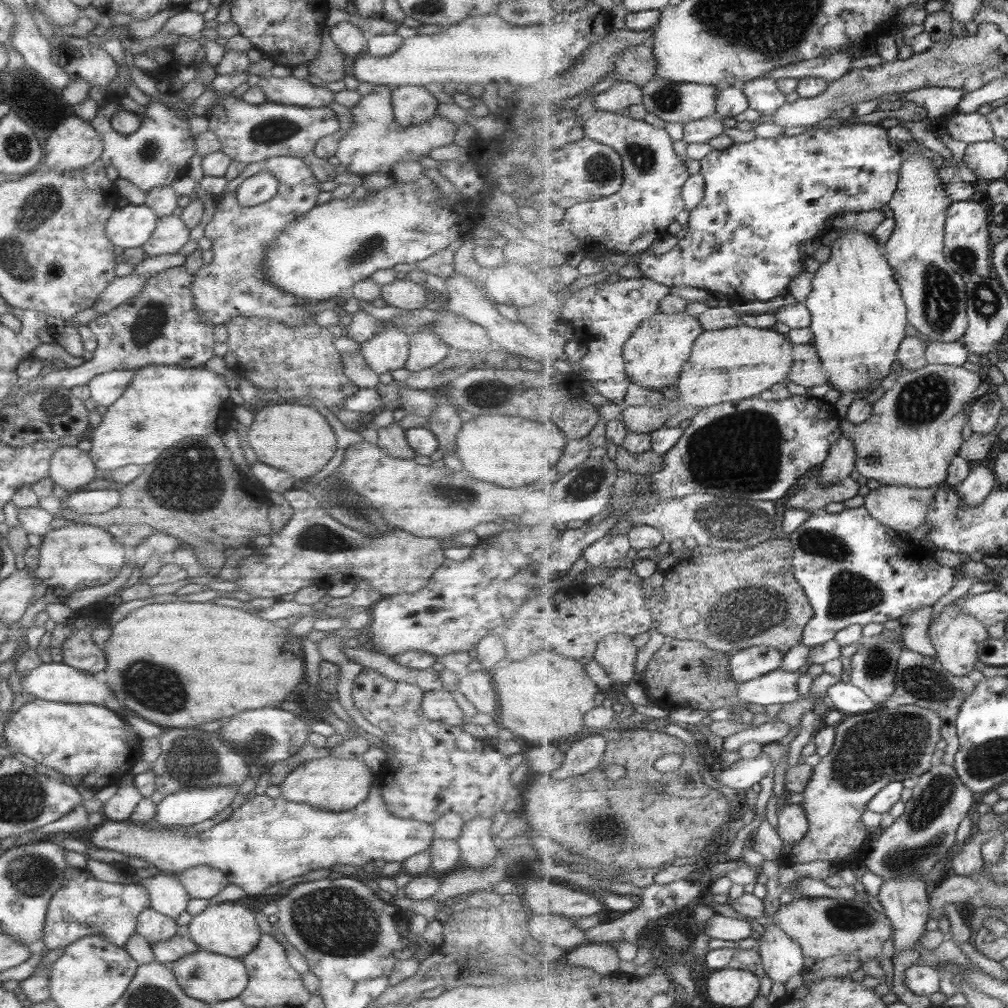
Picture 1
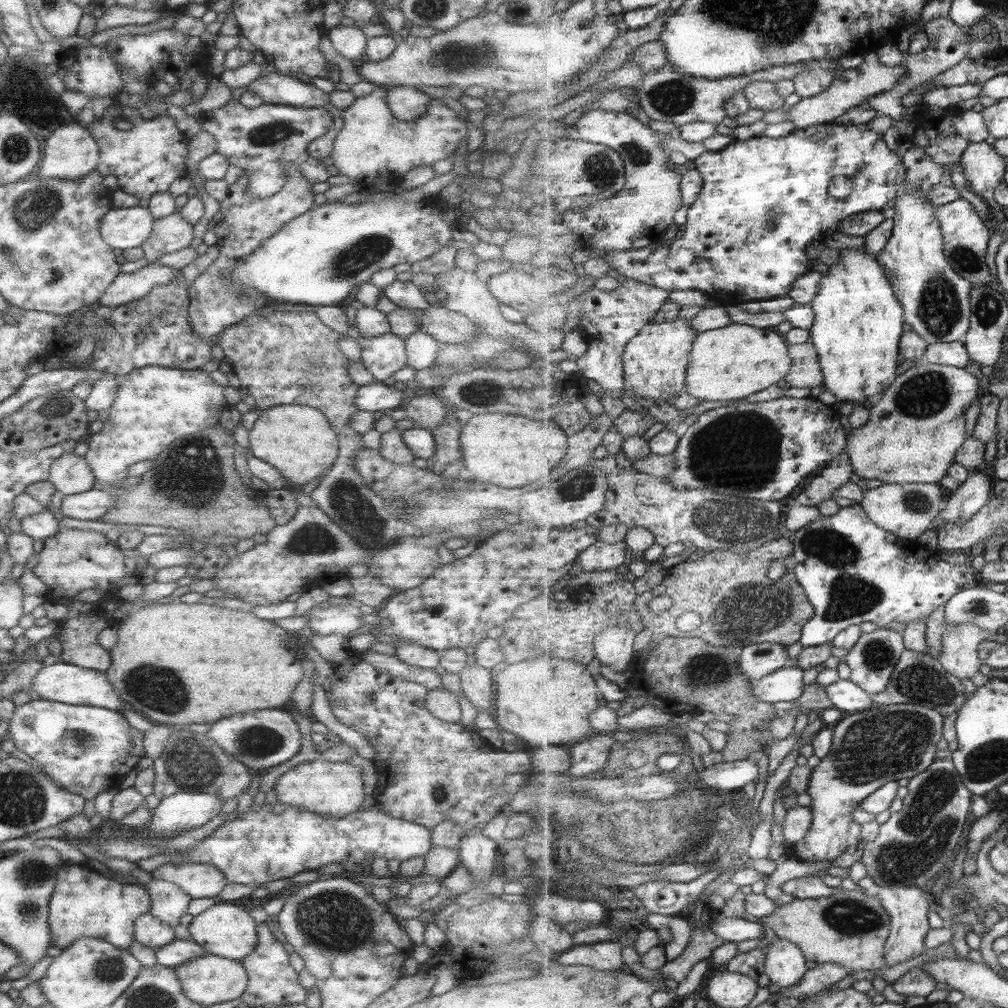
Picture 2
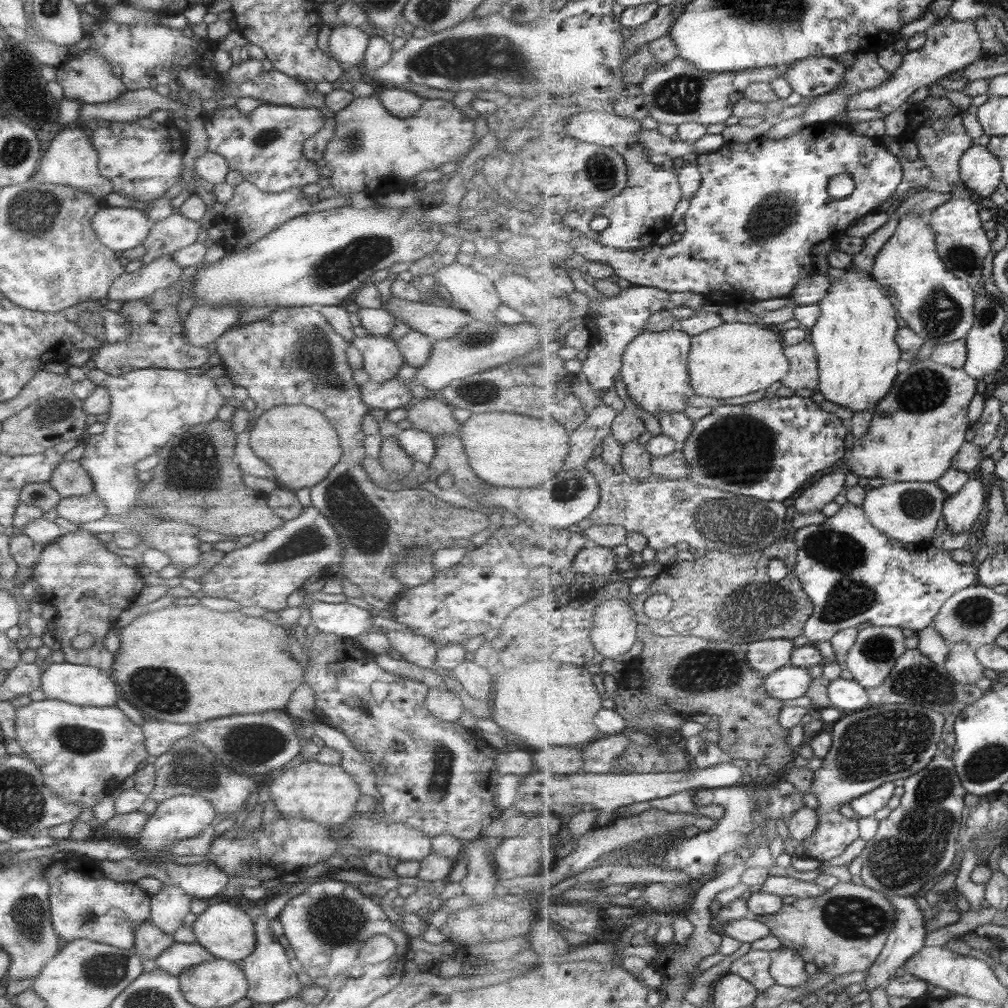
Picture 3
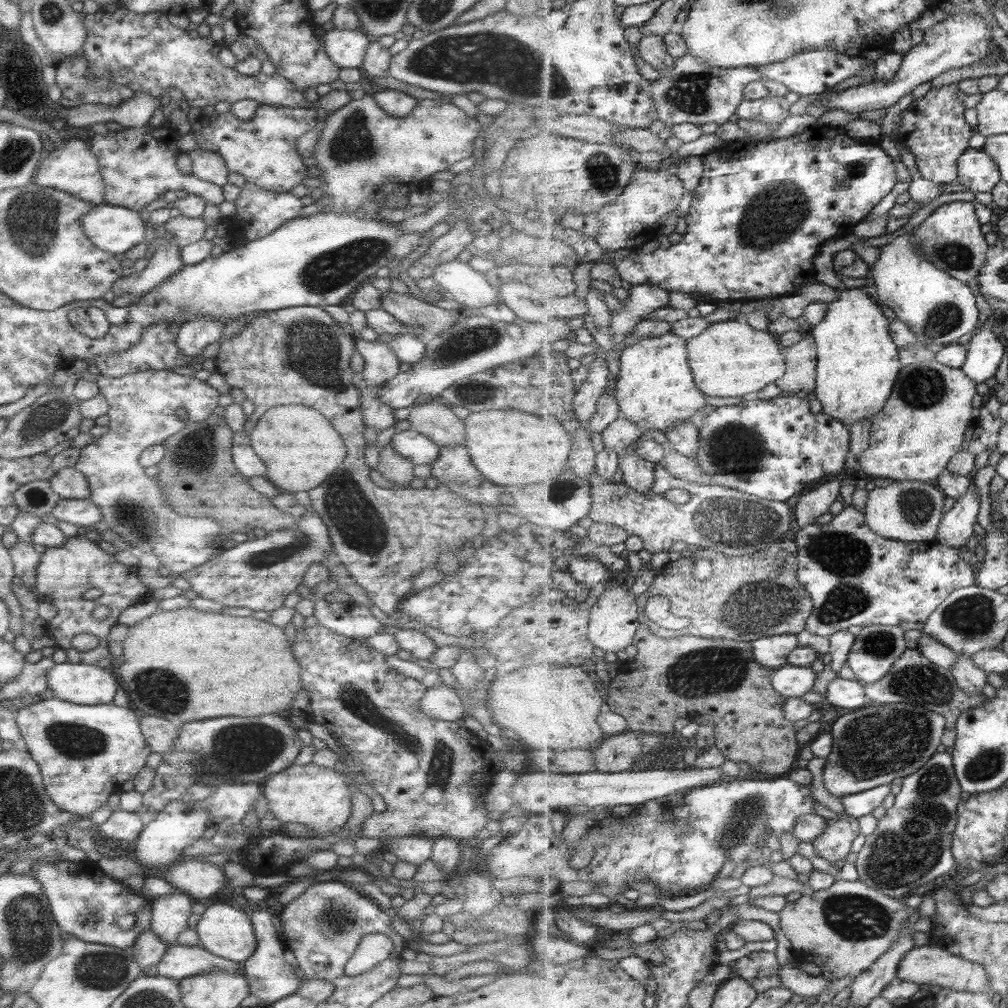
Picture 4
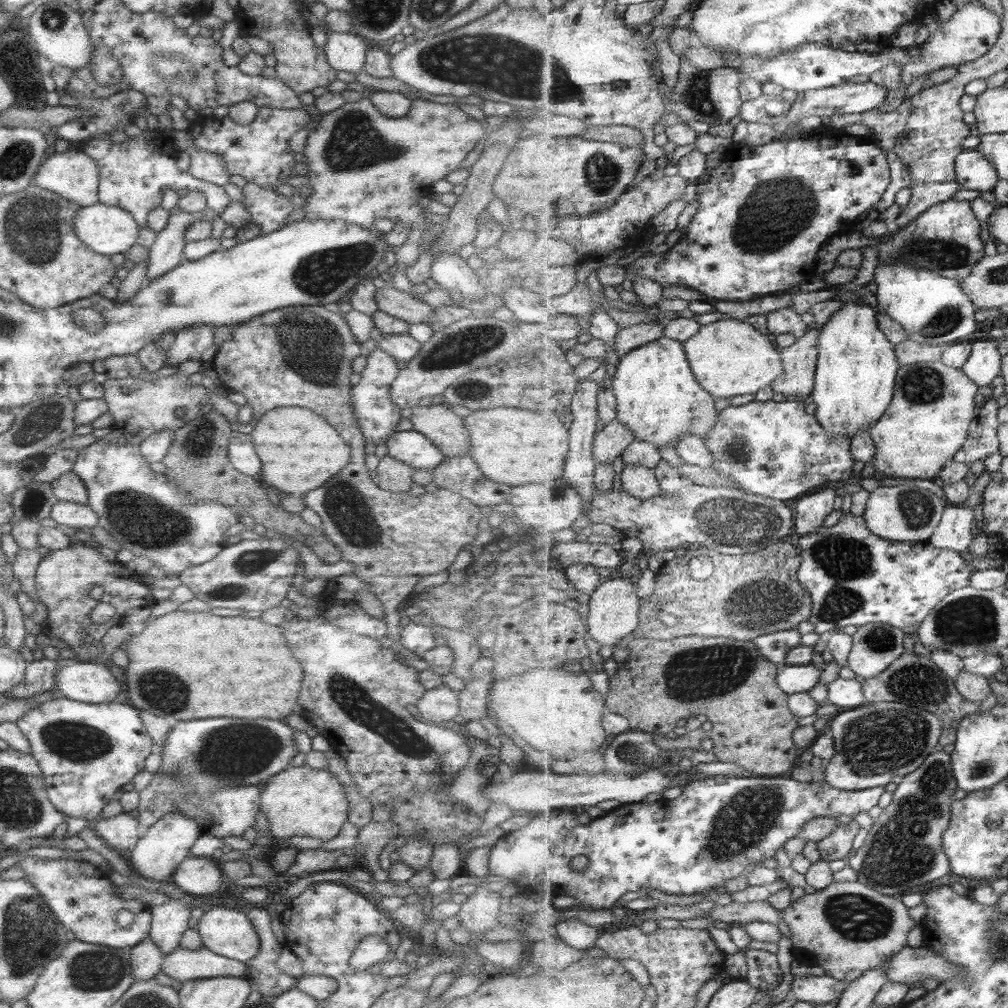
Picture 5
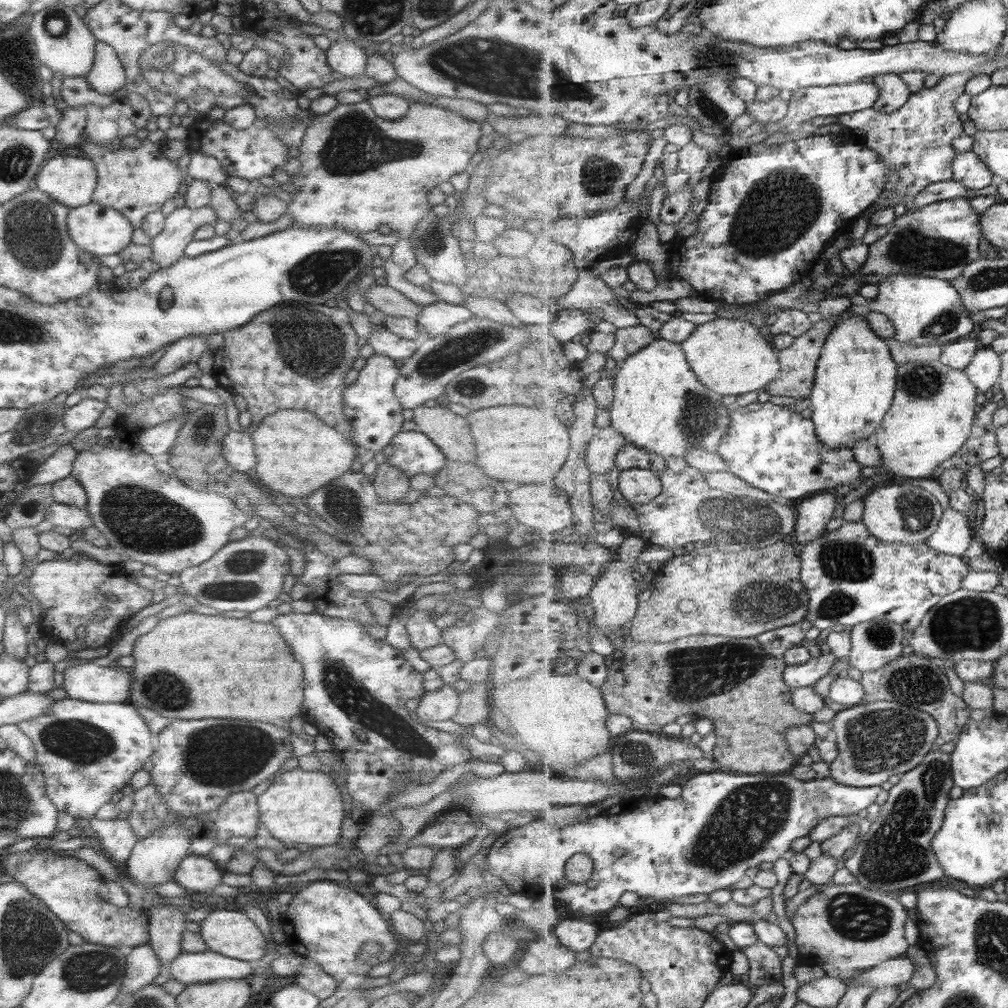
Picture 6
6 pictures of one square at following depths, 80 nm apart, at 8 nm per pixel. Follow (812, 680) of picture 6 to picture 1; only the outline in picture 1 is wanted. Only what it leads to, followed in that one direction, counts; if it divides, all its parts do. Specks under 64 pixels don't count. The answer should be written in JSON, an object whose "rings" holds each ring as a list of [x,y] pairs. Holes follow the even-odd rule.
{"rings":[[[782,669],[774,670],[765,676],[740,684],[737,696],[744,705],[790,704],[796,702],[801,694],[797,688],[801,670],[790,672]]]}

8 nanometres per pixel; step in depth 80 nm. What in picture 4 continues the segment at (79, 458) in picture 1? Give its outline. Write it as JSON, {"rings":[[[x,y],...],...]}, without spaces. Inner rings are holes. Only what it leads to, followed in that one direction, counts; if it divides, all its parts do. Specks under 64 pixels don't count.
{"rings":[[[74,466],[62,468],[53,473],[46,481],[59,499],[83,500],[89,497],[87,481]]]}

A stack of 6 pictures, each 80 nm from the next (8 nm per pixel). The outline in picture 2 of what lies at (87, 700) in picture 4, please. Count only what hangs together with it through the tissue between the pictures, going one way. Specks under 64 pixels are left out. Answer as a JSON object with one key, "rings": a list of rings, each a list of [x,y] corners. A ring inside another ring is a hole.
{"rings":[[[63,662],[53,663],[45,667],[40,666],[33,677],[30,691],[37,693],[43,700],[71,704],[71,706],[93,706],[120,713],[125,708],[113,691],[111,683],[106,679],[105,672],[76,667]]]}

